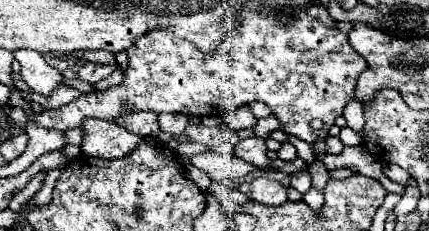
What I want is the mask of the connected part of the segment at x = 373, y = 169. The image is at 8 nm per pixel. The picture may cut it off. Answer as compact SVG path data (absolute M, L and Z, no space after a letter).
M350 146L350 148L344 148L338 156L332 156L332 154L326 154L322 158L324 166L328 170L336 170L336 168L350 168L352 172L358 172L358 174L364 174L364 176L372 176L374 180L378 180L380 184L384 184L384 188L388 192L394 192L394 194L402 195L404 192L404 186L400 184L394 184L392 180L388 180L382 172L382 164L364 148L364 146Z

